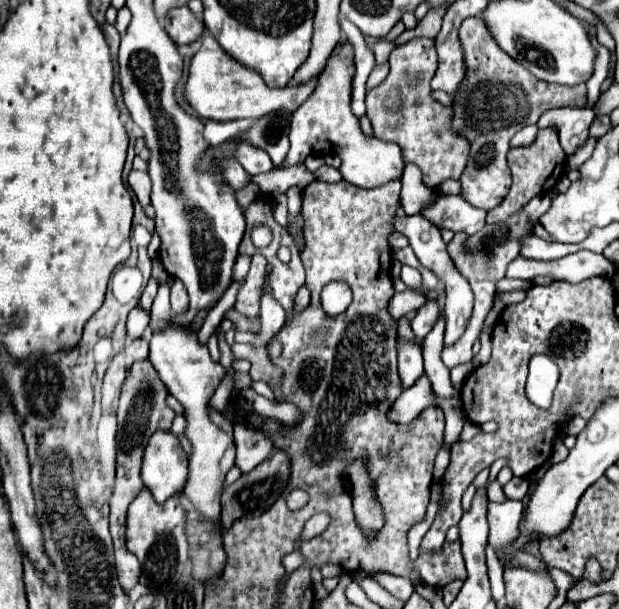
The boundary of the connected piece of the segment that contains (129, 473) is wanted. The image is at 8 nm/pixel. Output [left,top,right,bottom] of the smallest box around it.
[111,359,175,591]

